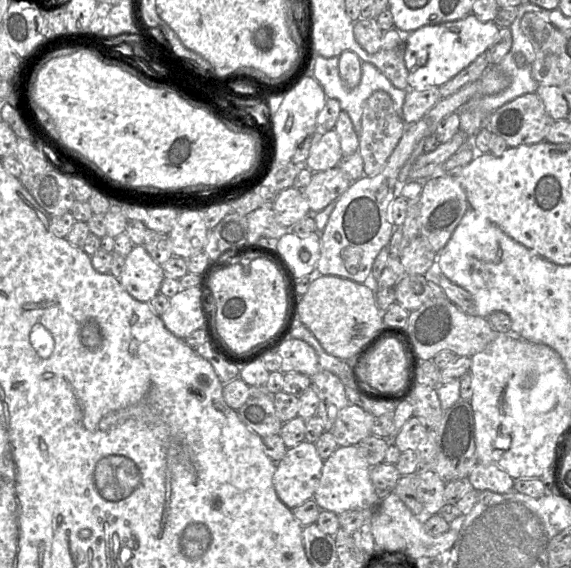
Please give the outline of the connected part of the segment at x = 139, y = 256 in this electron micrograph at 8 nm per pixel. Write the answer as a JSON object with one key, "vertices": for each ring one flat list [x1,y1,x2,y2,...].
{"vertices":[[141,245,134,246,125,257,119,282,134,299,148,303,160,292,164,278,162,265,158,264]]}

